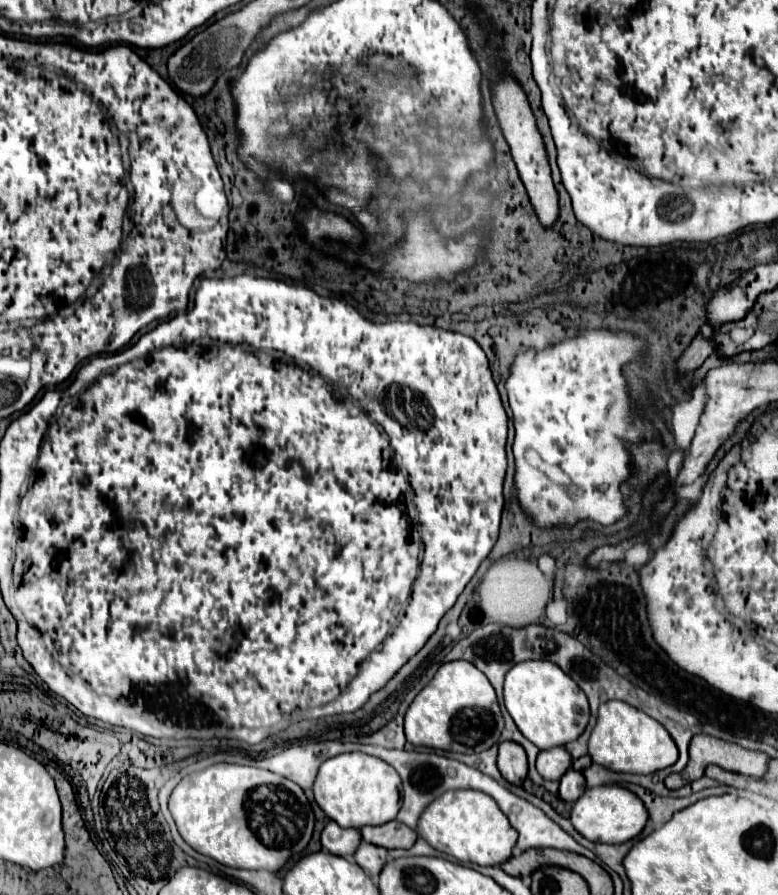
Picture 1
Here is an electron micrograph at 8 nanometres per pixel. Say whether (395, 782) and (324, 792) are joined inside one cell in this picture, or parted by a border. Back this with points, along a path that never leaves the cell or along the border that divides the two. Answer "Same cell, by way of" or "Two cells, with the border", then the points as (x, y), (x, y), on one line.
Same cell, by way of (352, 781), (333, 789)

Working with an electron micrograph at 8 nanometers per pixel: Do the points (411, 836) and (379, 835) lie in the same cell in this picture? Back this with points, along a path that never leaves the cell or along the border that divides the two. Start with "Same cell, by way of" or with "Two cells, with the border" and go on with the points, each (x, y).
Same cell, by way of (395, 841)

